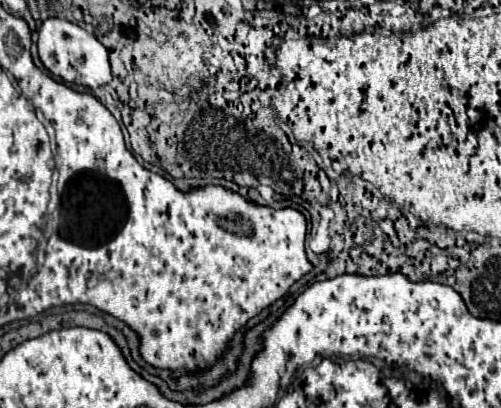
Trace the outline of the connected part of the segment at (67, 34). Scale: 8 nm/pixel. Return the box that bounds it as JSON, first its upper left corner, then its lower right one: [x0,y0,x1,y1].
[38,18,112,90]

